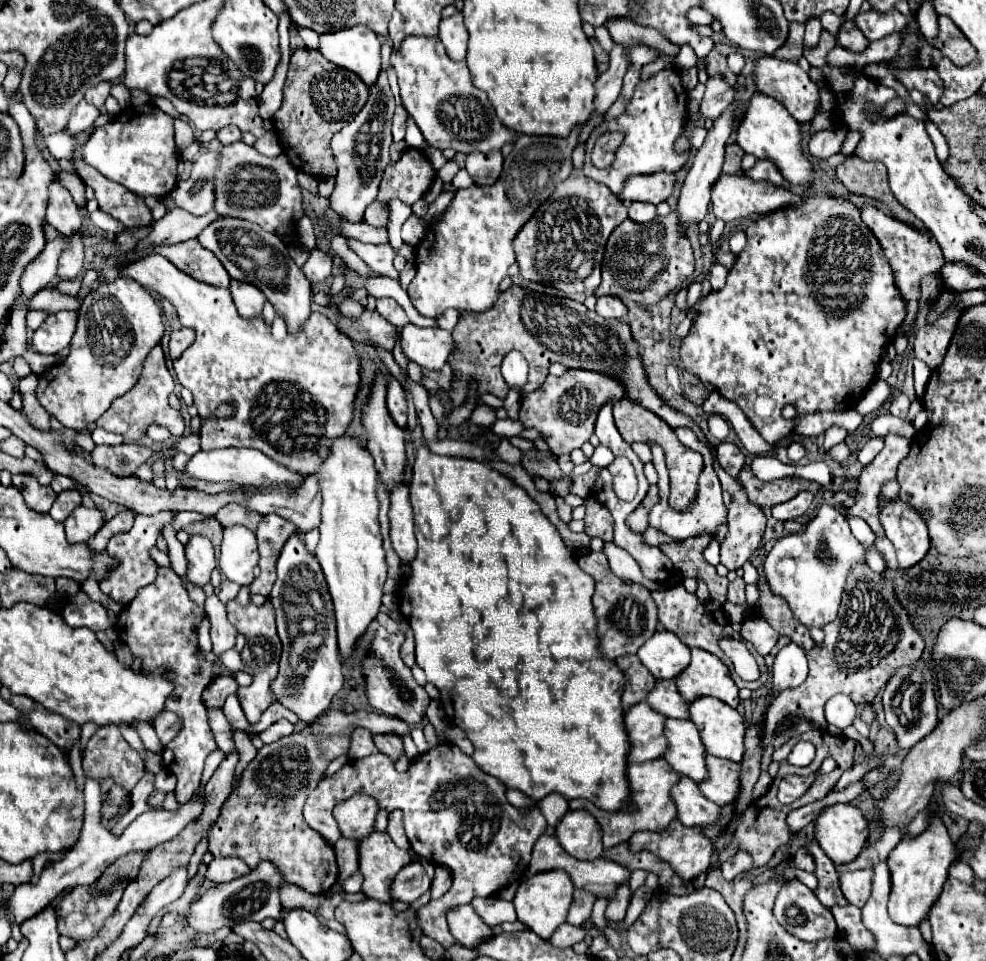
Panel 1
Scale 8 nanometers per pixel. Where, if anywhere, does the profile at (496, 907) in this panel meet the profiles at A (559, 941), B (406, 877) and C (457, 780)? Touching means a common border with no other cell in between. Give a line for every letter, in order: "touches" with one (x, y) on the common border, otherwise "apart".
A: apart
B: apart
C: touches (481, 896)

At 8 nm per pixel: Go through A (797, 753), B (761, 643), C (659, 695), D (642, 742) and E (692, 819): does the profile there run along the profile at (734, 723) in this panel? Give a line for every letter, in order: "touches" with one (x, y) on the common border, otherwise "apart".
A: apart
B: apart
C: touches (687, 711)
D: apart
E: apart

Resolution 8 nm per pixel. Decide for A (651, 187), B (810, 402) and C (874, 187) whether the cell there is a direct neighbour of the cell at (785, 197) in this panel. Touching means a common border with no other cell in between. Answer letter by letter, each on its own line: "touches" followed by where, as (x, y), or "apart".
A: apart
B: touches (781, 208)
C: apart

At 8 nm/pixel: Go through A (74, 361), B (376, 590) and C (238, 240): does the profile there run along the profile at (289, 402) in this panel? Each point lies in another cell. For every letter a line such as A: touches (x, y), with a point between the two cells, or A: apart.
A: touches (136, 281)
B: touches (329, 452)
C: touches (303, 327)

